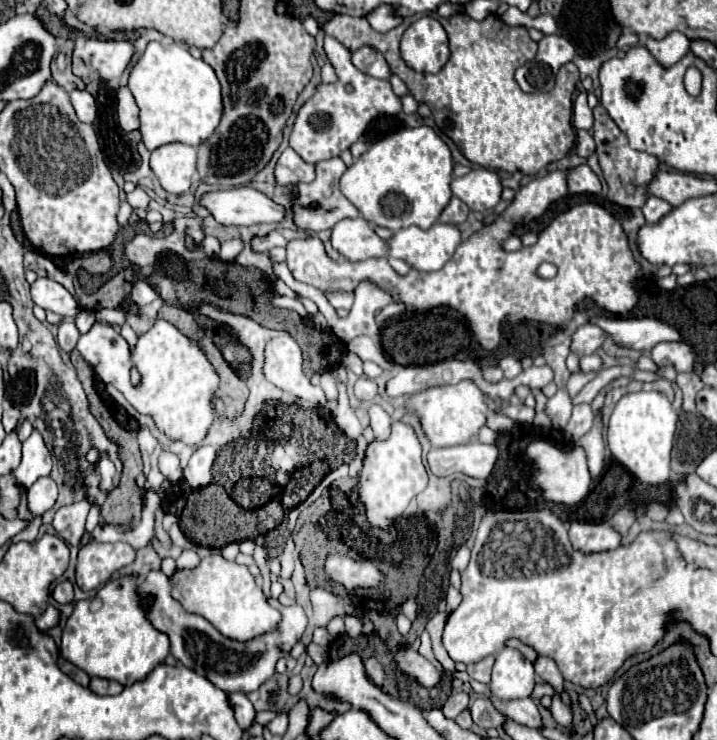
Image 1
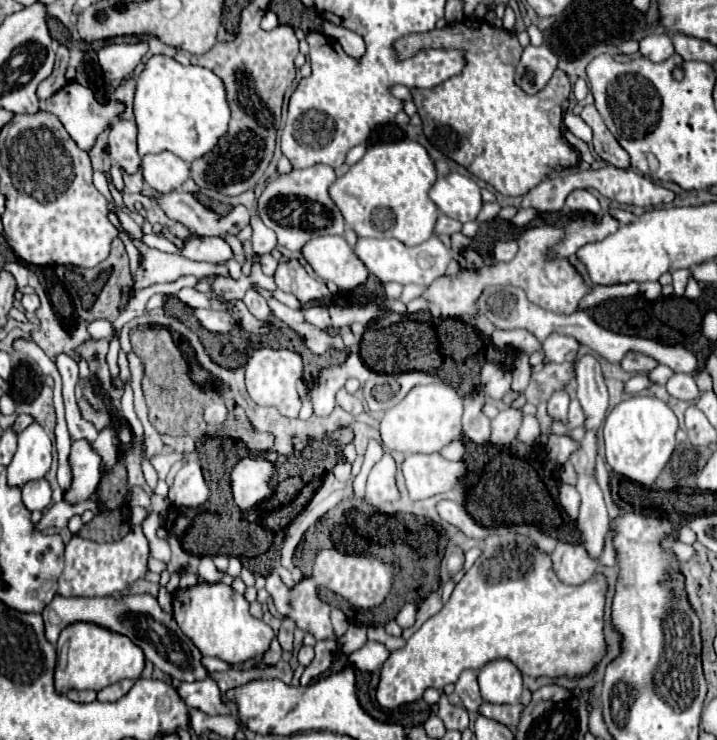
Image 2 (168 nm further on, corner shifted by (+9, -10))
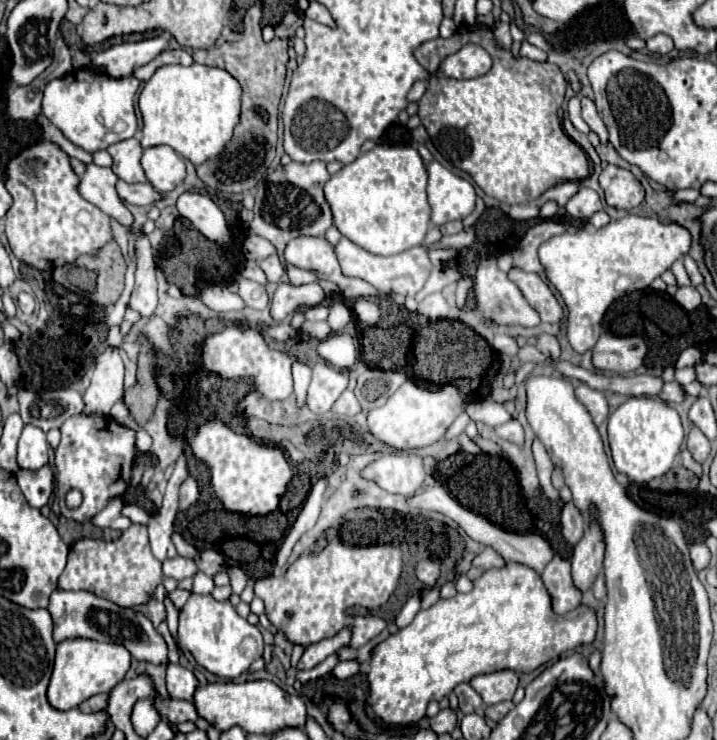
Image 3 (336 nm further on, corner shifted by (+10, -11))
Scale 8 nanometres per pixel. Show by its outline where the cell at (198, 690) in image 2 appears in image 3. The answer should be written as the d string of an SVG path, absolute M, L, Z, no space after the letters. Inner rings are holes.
M181 664L167 666L167 692L169 692L169 696L191 702L197 686L199 686L199 682L193 676L193 672L183 668Z

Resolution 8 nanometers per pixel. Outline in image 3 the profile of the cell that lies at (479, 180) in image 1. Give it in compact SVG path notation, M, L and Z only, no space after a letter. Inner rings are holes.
M437 160L427 164L427 196L431 204L431 222L441 226L451 220L467 218L475 208L475 188L457 174L443 168Z

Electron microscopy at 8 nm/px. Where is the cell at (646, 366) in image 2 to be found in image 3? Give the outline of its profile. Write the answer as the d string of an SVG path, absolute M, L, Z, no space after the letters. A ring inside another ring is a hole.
M603 334L593 346L593 366L597 370L629 374L643 364L647 342L641 336Z

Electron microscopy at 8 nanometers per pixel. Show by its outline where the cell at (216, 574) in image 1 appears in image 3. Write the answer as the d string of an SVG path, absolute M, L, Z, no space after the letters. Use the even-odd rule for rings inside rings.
M189 596L187 604L179 612L177 636L181 648L189 650L197 664L201 664L207 672L229 680L247 672L251 662L261 658L263 654L263 638L259 628L251 626L245 618L241 618L231 602L217 602L211 596Z

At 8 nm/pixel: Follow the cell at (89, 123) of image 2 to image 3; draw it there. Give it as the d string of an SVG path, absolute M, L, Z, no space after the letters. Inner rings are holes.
M79 68L63 78L51 80L43 92L43 114L69 138L73 144L85 148L87 152L105 150L107 146L133 138L137 132L135 116L135 94L139 90L139 80L129 74L123 78L113 78L107 74L93 72L89 68Z

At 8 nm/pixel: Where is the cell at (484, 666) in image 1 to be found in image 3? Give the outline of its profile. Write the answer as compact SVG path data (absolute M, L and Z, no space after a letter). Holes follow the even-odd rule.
M459 684L455 688L455 694L459 698L459 710L463 714L471 714L471 712L481 714L483 712L483 700L469 684Z

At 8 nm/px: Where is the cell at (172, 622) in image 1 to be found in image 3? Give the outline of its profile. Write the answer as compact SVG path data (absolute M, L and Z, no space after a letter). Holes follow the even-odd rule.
M55 590L49 600L47 608L53 616L53 638L55 642L63 642L69 638L91 638L99 642L113 642L127 648L127 652L135 660L145 660L151 664L167 662L167 644L163 636L153 628L149 618L143 614L131 610L131 608L119 608L111 600L105 600L93 592L73 592L73 590Z

